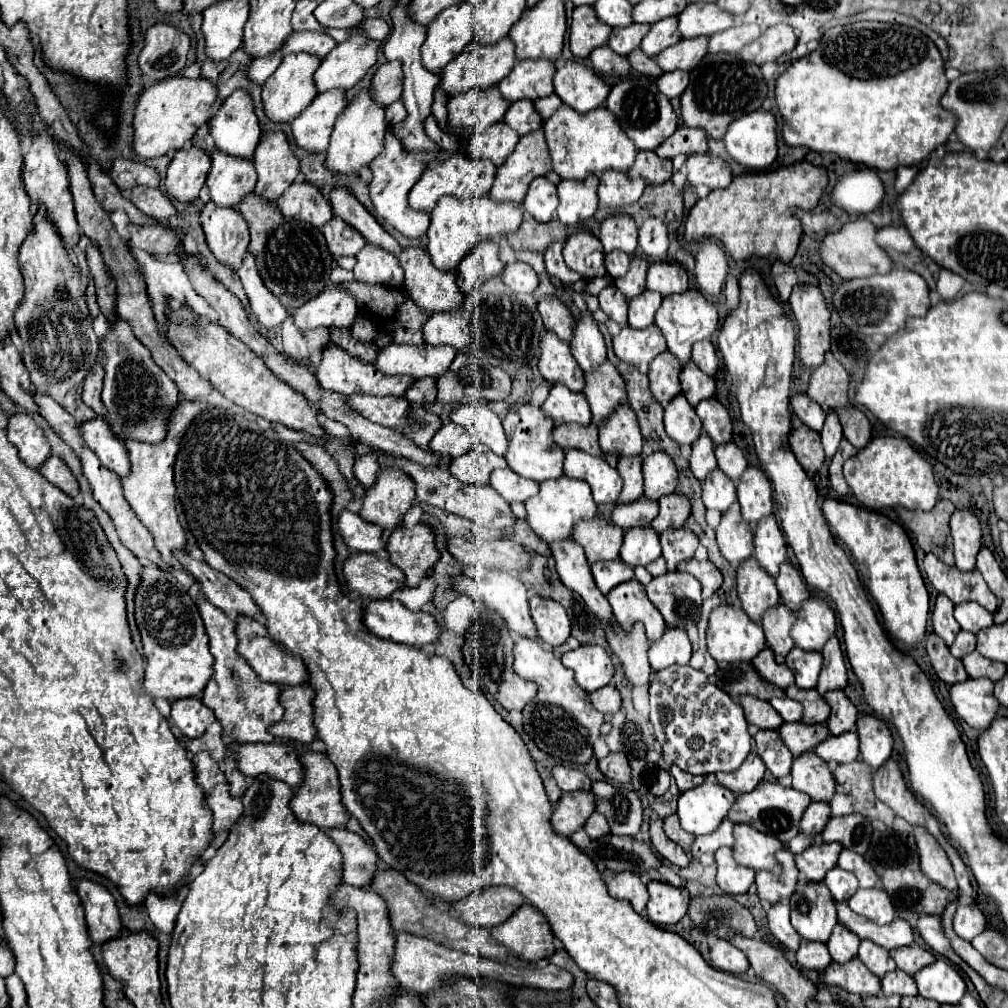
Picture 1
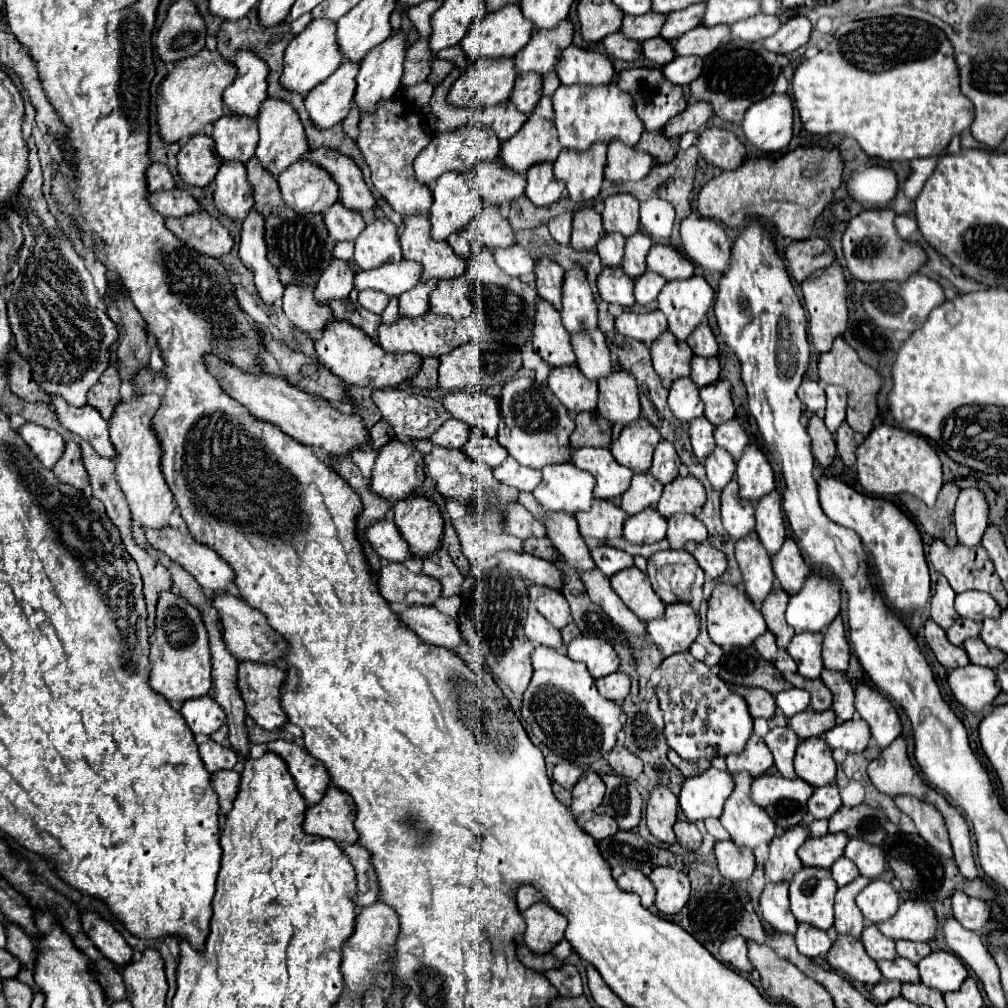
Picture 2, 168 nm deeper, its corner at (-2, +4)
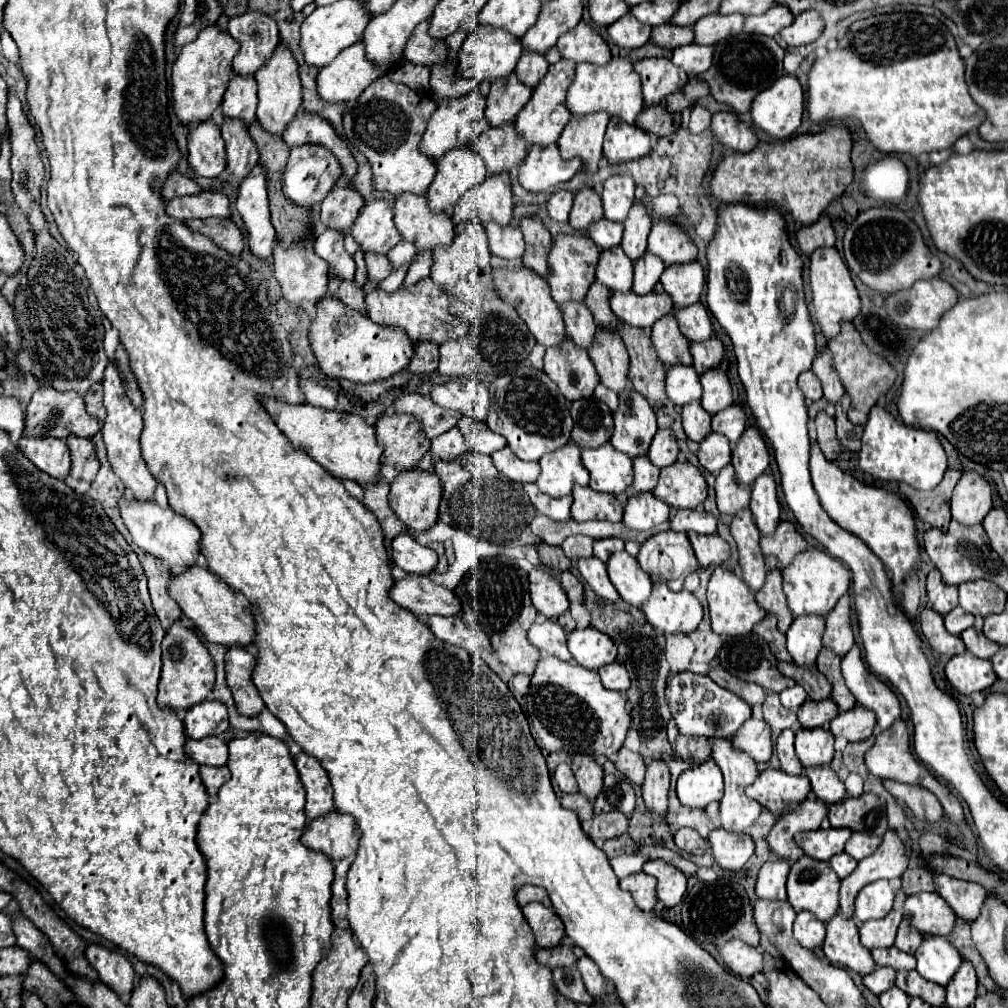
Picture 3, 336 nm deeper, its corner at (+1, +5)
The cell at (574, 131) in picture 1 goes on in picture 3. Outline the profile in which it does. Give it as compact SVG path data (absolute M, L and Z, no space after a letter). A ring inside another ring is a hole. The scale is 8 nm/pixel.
M613 58L607 66L579 64L575 70L575 78L567 90L565 106L571 112L571 116L607 112L609 118L621 118L627 124L635 124L637 114L641 114L643 108L643 94L633 64L627 58Z

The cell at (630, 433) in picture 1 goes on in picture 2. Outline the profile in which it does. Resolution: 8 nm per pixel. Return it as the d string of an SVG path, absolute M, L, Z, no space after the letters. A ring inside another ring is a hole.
M612 369L608 377L598 381L600 395L598 395L598 413L604 415L610 423L622 421L622 425L630 425L640 417L640 401L636 379L626 369Z

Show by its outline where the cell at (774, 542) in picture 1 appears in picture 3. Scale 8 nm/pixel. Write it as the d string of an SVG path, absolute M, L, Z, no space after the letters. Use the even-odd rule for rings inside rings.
M769 472L761 474L753 482L751 512L759 532L763 536L773 534L773 530L779 524L779 502L777 502L777 484Z

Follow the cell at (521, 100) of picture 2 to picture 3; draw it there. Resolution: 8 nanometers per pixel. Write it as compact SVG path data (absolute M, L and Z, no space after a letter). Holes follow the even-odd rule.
M525 52L521 56L521 60L517 62L517 68L515 68L515 74L517 74L517 80L529 88L535 88L543 76L547 74L547 60L541 56L541 54L529 54Z

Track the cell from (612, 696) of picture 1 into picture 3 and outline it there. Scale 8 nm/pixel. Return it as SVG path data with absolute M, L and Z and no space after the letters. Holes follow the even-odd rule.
M613 662L609 666L603 666L597 670L601 676L601 684L609 690L617 690L617 692L627 692L629 688L629 674L625 670L625 666Z

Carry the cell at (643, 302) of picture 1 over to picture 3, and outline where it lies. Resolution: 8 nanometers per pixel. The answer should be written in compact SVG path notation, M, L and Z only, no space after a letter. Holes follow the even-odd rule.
M643 254L641 260L635 262L635 276L633 276L633 292L635 294L649 294L655 284L659 282L661 274L665 270L665 264L661 262L661 258L653 256L653 254Z

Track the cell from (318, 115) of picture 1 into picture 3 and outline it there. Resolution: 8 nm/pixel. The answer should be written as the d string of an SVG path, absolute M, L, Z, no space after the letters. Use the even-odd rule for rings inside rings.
M357 42L345 48L317 74L317 96L327 104L355 102L359 94L381 74L383 72L365 58L363 44Z

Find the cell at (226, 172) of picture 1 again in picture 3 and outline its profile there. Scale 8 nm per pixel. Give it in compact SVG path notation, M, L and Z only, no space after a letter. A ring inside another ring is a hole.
M233 76L229 88L225 92L221 114L225 118L241 120L247 128L255 122L255 108L257 108L257 84L255 78L239 78Z

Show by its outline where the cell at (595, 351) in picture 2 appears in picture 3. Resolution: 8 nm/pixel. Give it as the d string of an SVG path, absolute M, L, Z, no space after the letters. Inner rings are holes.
M569 302L563 310L565 316L565 328L567 336L583 350L589 350L589 344L593 344L597 334L597 324L593 320L593 314L585 304Z

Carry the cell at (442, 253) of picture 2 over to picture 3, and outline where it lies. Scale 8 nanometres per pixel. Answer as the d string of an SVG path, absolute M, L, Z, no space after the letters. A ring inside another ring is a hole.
M401 194L393 206L395 226L403 240L415 244L417 252L433 252L435 248L451 246L455 226L449 214L431 212L425 196Z

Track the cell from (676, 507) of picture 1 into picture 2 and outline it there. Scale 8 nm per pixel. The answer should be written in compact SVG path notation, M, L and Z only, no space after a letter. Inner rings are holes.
M694 475L676 477L672 483L664 485L664 493L656 505L662 517L670 517L676 513L694 513L698 507L706 503L706 491L700 479Z

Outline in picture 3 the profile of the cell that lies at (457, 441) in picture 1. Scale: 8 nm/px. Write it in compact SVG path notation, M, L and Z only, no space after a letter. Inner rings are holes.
M451 428L445 434L431 440L431 454L439 460L455 460L469 450L459 428Z

